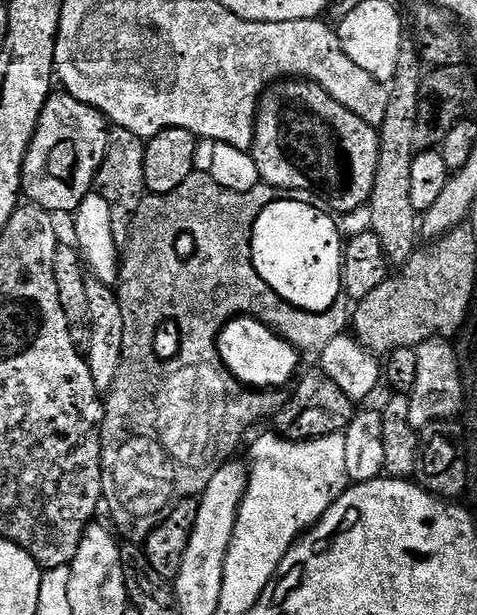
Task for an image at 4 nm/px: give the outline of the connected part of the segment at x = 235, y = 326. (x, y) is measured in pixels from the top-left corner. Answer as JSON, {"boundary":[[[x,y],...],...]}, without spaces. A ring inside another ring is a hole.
{"boundary":[[[246,315],[234,318],[223,326],[218,336],[218,352],[227,370],[244,386],[255,390],[283,386],[288,381],[289,384],[300,362],[300,353],[295,347],[270,326]]]}

